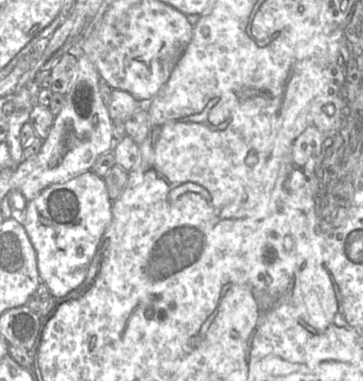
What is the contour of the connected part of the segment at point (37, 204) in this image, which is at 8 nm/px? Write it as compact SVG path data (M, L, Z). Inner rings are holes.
M91 170L66 182L51 185L35 199L27 202L19 221L24 226L35 249L40 280L47 285L49 293L54 298L67 296L85 281L100 241L112 222L112 204L113 201L109 197L104 179Z

